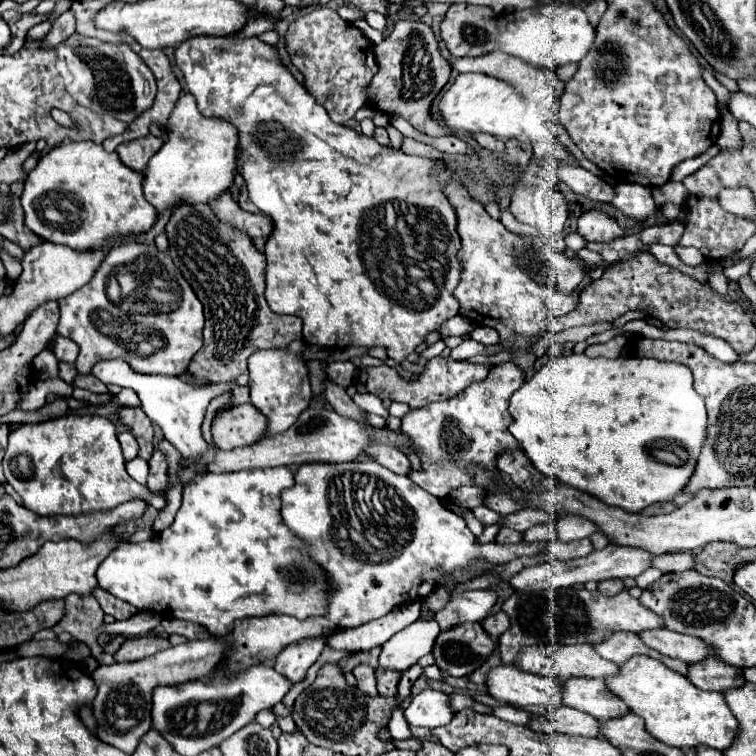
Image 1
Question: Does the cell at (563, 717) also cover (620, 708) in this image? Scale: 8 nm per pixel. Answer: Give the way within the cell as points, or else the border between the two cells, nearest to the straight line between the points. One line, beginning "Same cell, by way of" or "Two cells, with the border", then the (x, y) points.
Two cells, with the border (565, 705), (581, 710), (593, 716), (596, 720), (601, 721)

